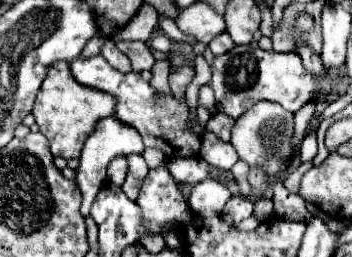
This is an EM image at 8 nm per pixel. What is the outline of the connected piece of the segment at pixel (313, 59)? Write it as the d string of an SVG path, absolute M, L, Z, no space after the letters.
M300 46L298 50L294 50L296 54L300 54L300 58L302 58L302 62L304 62L304 66L310 70L310 72L316 72L316 74L324 74L326 70L324 70L324 66L322 66L322 58L320 58L320 54L316 54L316 52L312 52L308 46L304 48L304 46Z

